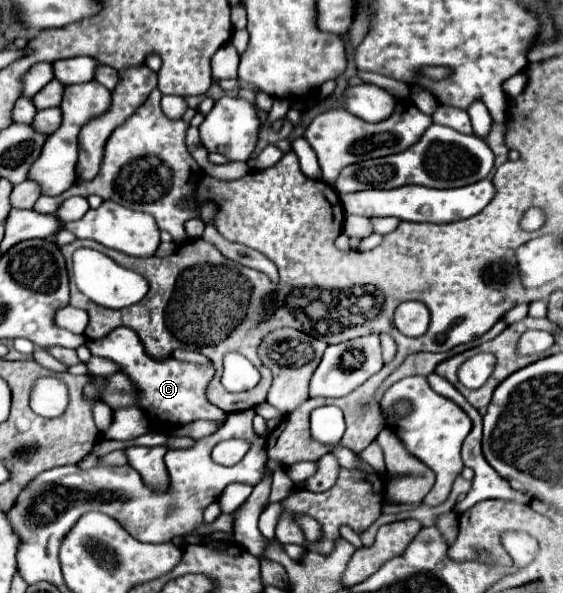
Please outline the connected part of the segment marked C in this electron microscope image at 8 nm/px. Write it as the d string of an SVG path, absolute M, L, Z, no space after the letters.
M115 328L109 336L99 338L99 340L87 340L85 346L93 356L99 358L109 358L119 366L123 374L129 376L129 380L135 384L137 392L137 406L145 412L145 416L151 422L153 432L163 432L169 434L177 426L185 426L195 420L213 420L217 424L225 422L225 412L221 408L213 406L207 400L207 386L209 380L215 376L213 364L193 364L193 362L181 362L175 358L165 358L165 360L153 360L147 356L139 336L131 328Z

